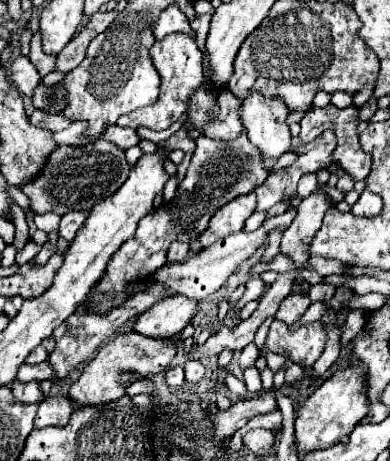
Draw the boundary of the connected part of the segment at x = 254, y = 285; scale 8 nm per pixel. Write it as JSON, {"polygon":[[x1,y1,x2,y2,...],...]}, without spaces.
{"polygon":[[260,278,250,280,250,282,246,284,246,292,244,292,244,296,242,296,242,302,236,304,236,310,242,310,244,304,250,302,250,300,260,300,262,294,264,294,264,290,266,290,266,282,264,282,264,280,260,280]]}

